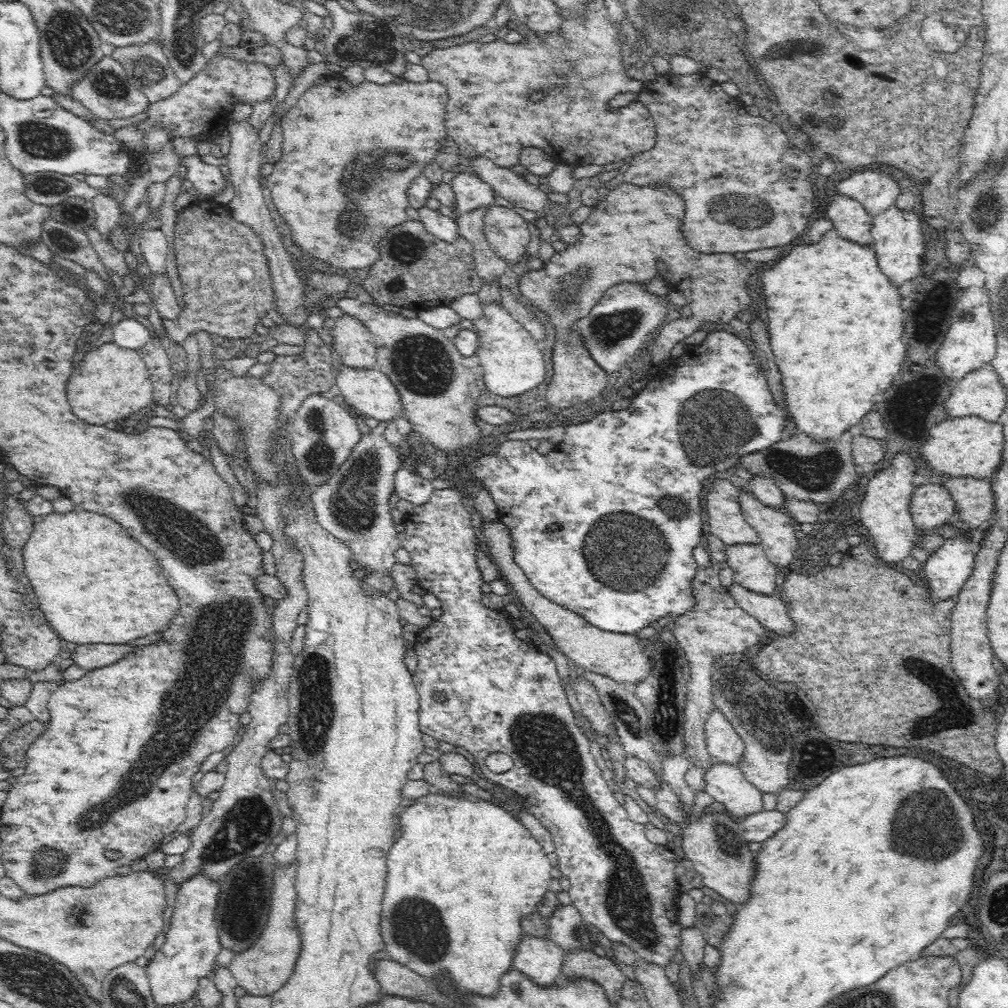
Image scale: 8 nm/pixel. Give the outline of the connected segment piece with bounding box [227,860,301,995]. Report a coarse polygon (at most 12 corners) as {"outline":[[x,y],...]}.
{"outline":[[298,863],[272,864],[268,920],[227,969],[239,986],[270,995],[301,949]]}

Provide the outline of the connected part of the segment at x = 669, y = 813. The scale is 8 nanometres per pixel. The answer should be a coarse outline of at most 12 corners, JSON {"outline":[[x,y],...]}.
{"outline":[[662,779],[657,808],[683,830],[704,886],[750,900],[756,850],[728,813],[690,814]]}

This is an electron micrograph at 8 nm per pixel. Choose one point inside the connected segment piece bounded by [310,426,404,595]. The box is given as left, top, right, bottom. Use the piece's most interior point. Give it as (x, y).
(352, 503)

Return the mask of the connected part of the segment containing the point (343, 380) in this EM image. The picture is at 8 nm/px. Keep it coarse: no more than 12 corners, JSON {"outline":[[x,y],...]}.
{"outline":[[340,366],[335,386],[363,418],[394,420],[403,405],[376,369]]}

